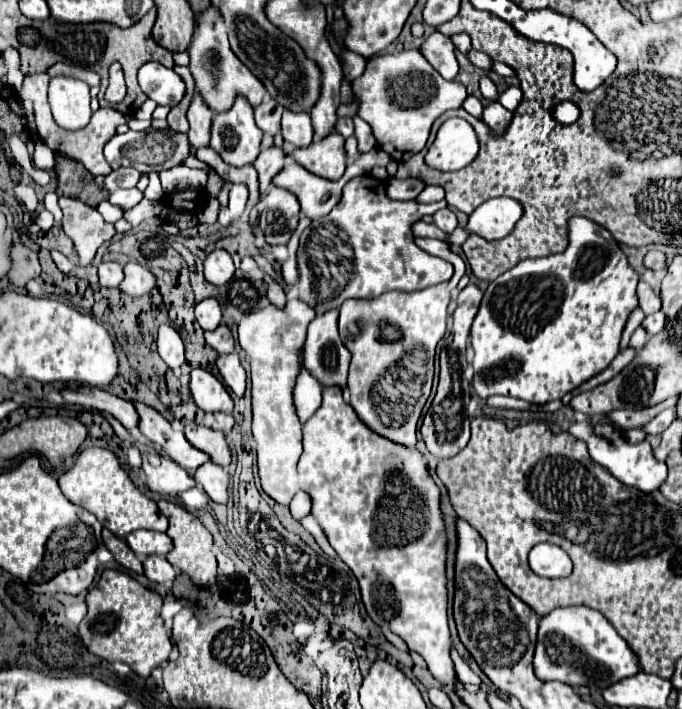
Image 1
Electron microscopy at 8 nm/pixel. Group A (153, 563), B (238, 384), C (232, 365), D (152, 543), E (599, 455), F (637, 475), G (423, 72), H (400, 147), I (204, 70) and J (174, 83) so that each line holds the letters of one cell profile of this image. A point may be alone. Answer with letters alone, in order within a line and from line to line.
A
B C
D
E F
G H
I
J

